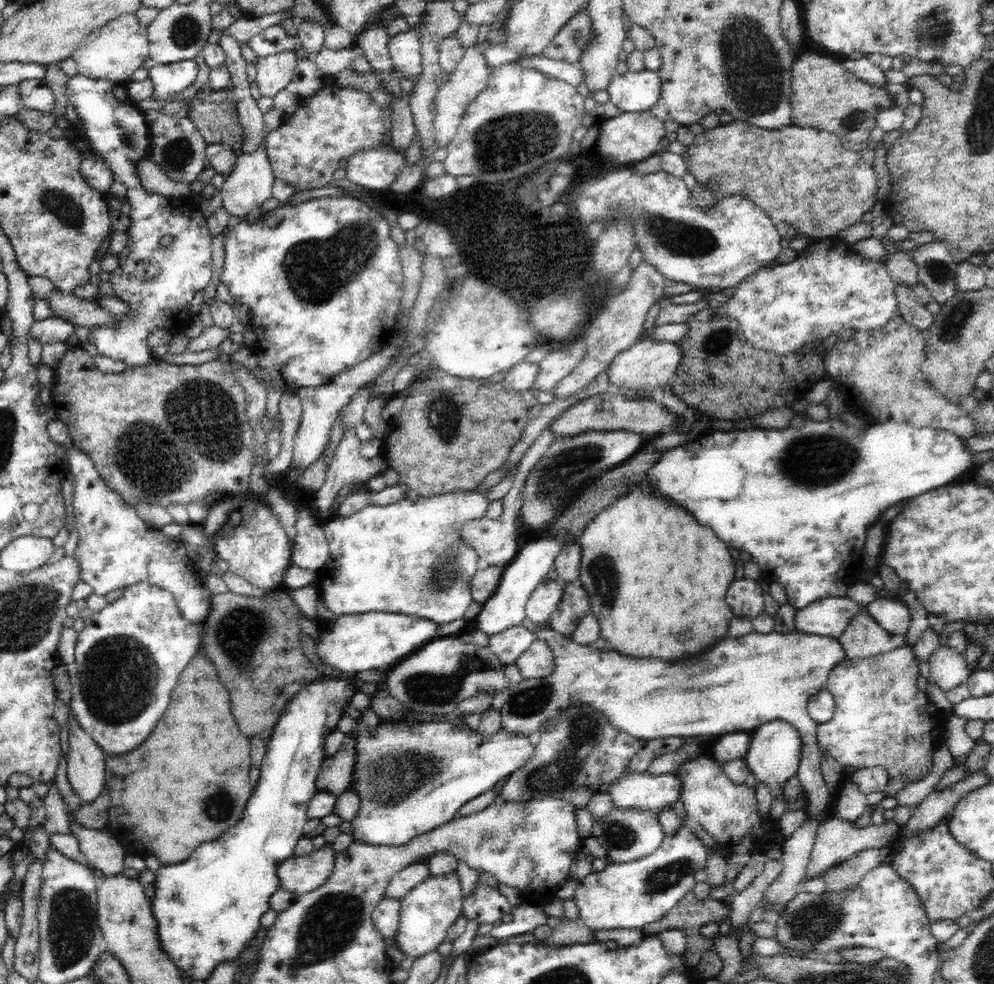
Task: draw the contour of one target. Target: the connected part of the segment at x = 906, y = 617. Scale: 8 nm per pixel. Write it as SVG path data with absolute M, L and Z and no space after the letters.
M878 597L867 605L868 615L880 624L883 630L896 636L906 634L911 625L909 608L896 598Z

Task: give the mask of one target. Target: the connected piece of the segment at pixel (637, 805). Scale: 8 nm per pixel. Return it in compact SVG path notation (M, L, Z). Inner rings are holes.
M672 773L666 774L626 774L612 782L608 788L616 808L650 810L657 813L672 808L680 799L680 781Z

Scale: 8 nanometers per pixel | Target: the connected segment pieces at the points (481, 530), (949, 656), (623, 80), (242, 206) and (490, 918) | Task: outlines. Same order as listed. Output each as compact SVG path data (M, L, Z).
M514 482L511 485L511 489L505 494L503 500L503 513L501 514L498 520L484 518L474 518L470 522L462 522L458 524L456 529L460 533L460 539L472 547L472 550L478 553L478 566L480 569L486 568L487 566L499 566L506 567L518 552L518 540L522 538L520 536L520 507L521 507L521 498L520 498L520 484Z
M939 644L928 663L932 682L944 692L965 684L971 675L964 655L947 645Z
M646 68L623 75L617 73L608 82L607 92L621 113L648 111L660 98L660 75Z
M265 130L265 138L263 144L258 146L254 152L250 154L237 154L235 167L225 176L225 183L221 188L223 196L223 205L230 216L238 216L242 219L254 208L261 207L268 198L272 197L272 186L274 186L275 176L272 167L266 156L266 138L268 138L268 130Z
M476 884L476 892L463 898L462 916L478 924L493 924L510 912L512 904L492 886Z

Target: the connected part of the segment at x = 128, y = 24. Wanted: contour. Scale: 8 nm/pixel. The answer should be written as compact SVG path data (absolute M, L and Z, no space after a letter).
M124 14L116 20L94 30L72 53L77 64L77 74L94 78L115 81L122 84L130 80L134 70L142 67L142 62L149 57L147 27L137 21L135 14Z

